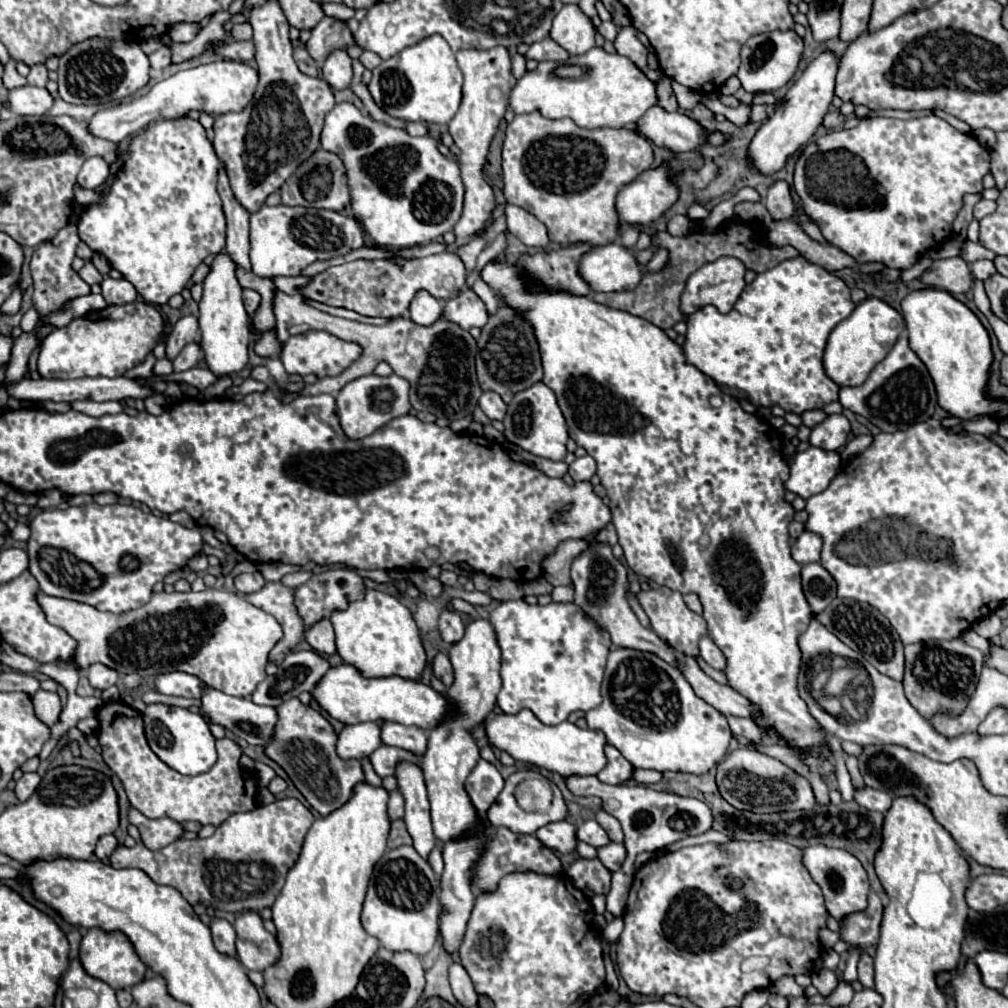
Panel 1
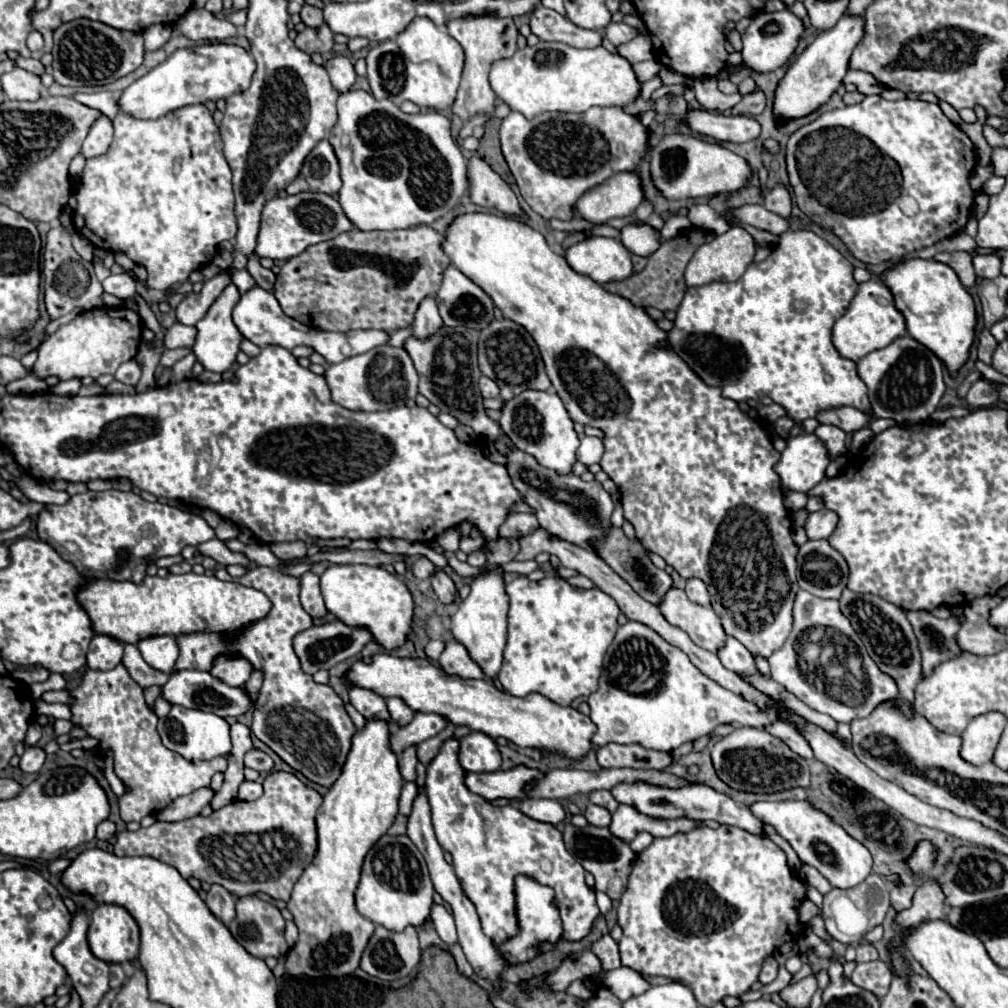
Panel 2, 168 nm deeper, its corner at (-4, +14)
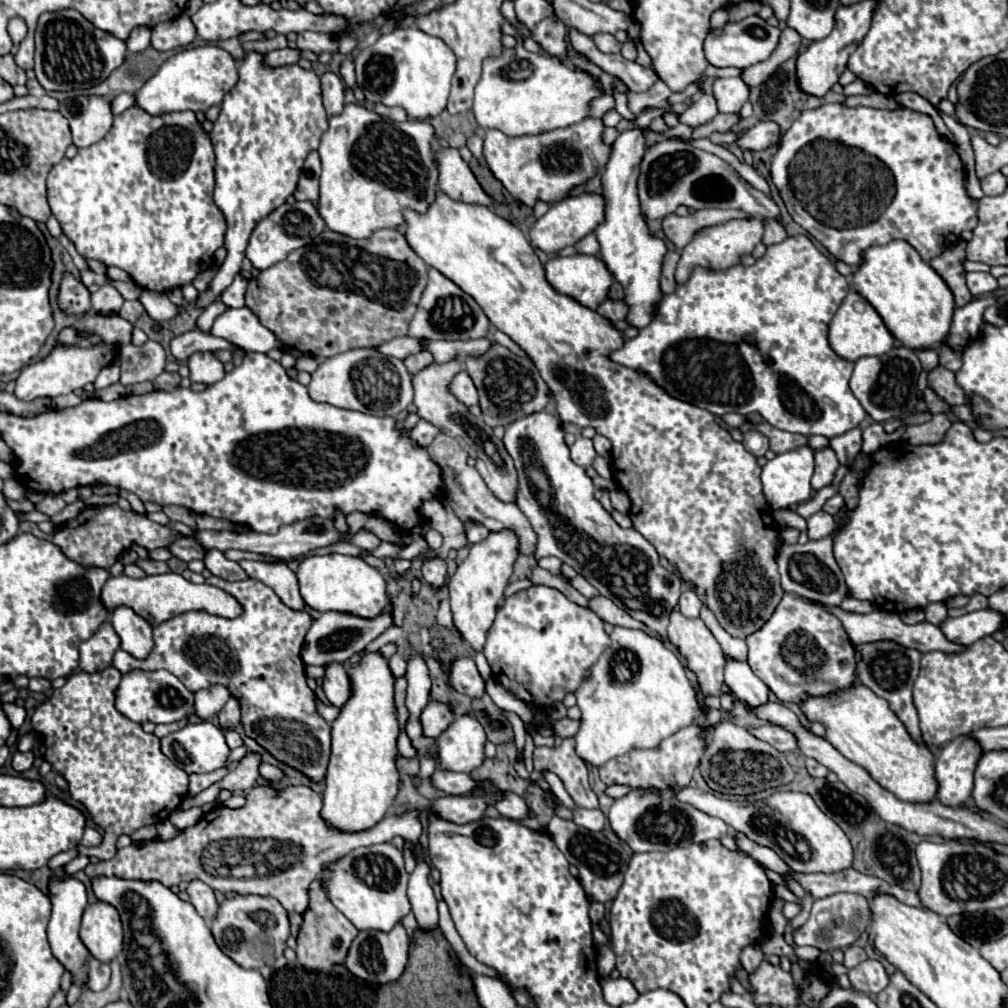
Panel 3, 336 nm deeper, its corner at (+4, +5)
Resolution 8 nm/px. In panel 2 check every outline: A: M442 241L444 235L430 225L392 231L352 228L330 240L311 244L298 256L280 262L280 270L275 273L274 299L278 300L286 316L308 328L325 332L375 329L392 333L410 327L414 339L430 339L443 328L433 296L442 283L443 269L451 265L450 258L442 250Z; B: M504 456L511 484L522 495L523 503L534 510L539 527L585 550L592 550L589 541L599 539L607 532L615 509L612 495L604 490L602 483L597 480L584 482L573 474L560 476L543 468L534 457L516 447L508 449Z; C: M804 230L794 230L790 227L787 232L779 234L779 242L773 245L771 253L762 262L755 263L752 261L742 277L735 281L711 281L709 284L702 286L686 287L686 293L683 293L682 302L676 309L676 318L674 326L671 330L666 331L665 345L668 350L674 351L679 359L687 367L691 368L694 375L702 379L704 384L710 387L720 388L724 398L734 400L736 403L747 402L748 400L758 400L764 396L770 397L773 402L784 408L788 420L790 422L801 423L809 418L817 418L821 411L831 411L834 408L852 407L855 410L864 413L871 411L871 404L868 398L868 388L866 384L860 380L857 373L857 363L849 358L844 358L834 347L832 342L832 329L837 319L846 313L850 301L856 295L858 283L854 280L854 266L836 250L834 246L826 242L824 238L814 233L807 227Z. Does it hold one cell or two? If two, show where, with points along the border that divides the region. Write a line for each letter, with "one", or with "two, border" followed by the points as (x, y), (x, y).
A: two, border (432, 297), (426, 297), (419, 304), (411, 327)
B: one
C: one

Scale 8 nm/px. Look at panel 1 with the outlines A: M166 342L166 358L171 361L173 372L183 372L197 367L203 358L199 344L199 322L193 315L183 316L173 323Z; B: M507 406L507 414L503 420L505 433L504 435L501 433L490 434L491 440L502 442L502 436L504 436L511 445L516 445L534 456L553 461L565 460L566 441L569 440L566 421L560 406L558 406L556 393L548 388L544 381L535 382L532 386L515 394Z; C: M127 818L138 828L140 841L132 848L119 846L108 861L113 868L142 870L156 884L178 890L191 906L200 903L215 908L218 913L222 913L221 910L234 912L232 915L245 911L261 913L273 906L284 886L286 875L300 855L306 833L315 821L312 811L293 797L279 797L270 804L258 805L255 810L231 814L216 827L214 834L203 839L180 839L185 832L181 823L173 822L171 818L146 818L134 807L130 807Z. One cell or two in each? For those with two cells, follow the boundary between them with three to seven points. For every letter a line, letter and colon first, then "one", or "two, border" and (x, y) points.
A: two, border (197, 340), (190, 341), (171, 361)
B: one
C: two, border (179, 839), (175, 839), (160, 849), (154, 850), (148, 849), (141, 843), (141, 840)

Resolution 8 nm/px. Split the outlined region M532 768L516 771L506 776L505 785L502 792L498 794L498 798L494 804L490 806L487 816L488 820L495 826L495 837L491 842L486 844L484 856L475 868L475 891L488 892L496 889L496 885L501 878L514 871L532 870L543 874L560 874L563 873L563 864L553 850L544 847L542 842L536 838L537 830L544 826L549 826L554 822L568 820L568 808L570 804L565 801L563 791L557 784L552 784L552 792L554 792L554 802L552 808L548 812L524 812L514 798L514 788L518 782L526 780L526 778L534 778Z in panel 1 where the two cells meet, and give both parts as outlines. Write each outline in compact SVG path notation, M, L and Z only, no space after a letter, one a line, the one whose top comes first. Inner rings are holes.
M530 768L506 776L502 792L498 794L498 798L490 806L487 813L488 820L495 828L506 827L517 834L536 835L538 829L570 818L568 808L571 806L565 801L563 791L557 784L552 784L554 802L552 802L552 808L548 812L524 812L516 804L516 798L514 798L516 784L526 780L526 778L534 778L533 772L534 770Z
M506 827L495 828L495 837L486 844L484 856L475 868L475 891L488 892L496 889L501 878L514 871L532 870L543 874L563 873L562 861L553 850L544 847L536 835L517 834Z

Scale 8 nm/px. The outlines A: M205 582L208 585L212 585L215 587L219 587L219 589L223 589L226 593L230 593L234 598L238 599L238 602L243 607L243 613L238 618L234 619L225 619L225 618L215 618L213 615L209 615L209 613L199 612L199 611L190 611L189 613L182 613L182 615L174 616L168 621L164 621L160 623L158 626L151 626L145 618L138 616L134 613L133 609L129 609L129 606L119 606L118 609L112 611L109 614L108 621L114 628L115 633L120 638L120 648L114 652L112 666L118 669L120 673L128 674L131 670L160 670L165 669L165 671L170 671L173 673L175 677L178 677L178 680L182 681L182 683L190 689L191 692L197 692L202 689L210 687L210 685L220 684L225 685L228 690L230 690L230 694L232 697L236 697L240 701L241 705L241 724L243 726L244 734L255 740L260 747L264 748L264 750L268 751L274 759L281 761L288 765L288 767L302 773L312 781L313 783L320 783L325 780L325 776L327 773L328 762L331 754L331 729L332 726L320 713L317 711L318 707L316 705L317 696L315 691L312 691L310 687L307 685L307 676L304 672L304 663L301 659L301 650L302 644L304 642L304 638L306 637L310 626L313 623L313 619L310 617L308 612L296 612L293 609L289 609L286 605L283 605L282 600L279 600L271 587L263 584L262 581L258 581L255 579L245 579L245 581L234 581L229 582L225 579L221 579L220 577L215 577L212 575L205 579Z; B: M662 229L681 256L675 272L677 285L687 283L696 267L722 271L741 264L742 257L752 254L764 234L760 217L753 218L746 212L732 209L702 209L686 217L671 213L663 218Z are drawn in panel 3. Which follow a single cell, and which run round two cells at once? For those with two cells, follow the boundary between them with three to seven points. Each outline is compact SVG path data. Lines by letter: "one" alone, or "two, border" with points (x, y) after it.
A: two, border (153, 626), (153, 648), (145, 658), (137, 658), (120, 648)
B: two, border (751, 217), (730, 219), (721, 224), (701, 228), (679, 250)

